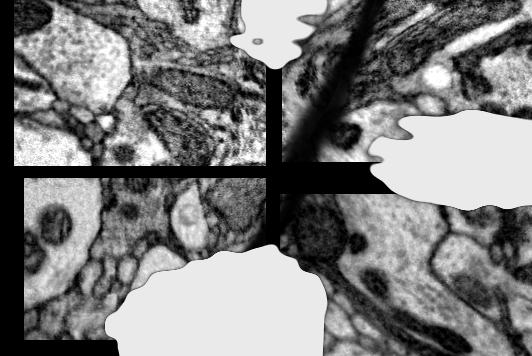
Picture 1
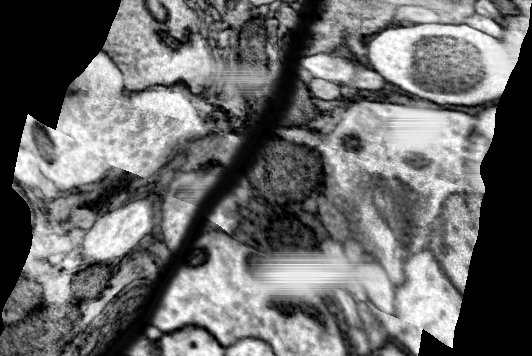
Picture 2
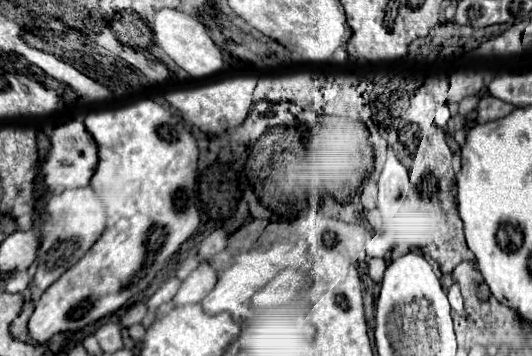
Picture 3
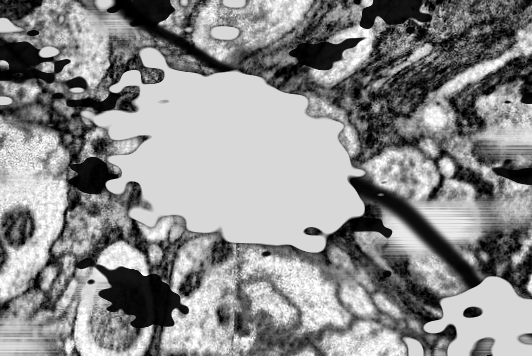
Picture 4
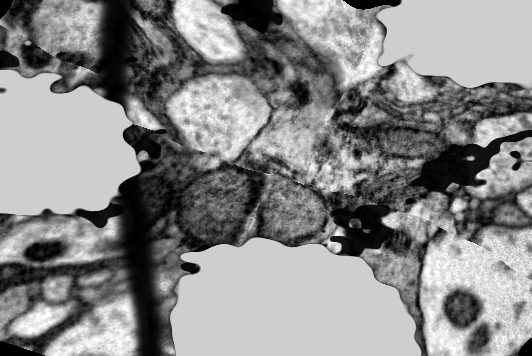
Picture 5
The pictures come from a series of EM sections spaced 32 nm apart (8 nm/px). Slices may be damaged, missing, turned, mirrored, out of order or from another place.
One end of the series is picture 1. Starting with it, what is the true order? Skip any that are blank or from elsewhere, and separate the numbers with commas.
1, 4, 3, 5, 2

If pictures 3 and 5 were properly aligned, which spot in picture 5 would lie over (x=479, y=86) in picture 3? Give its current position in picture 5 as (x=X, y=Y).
(x=506, y=193)

